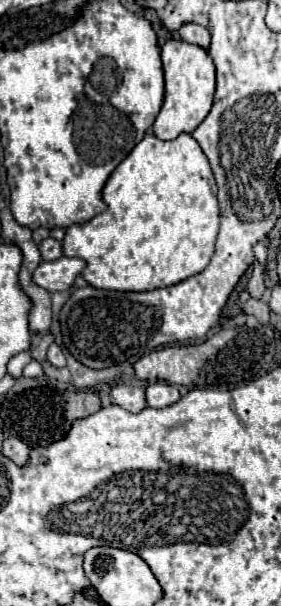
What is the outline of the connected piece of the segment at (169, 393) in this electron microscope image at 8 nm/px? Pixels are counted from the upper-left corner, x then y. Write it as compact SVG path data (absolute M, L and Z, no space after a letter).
M154 383L154 385L146 387L146 399L148 399L148 407L162 409L162 407L176 403L180 399L180 391L174 385Z

